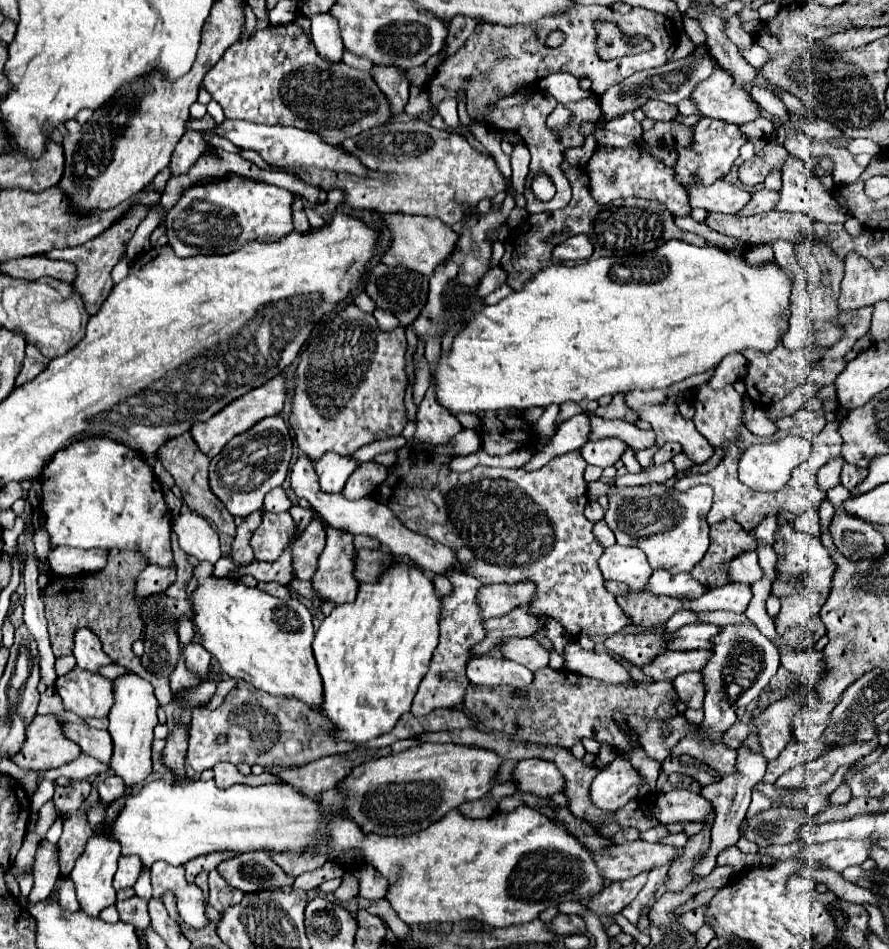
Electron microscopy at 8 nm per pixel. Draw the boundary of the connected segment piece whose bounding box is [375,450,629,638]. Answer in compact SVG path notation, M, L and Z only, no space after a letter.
M567 452L555 456L547 466L535 472L525 472L521 468L487 468L477 466L465 474L451 472L447 468L447 456L411 456L407 462L389 472L387 480L377 488L375 500L387 504L403 524L443 546L455 550L457 560L463 564L465 572L479 578L483 584L499 582L521 582L531 580L539 586L539 600L535 600L535 610L555 618L571 636L611 636L625 626L629 618L619 608L615 594L607 592L603 574L597 566L603 546L593 534L593 522L583 514L587 506L587 482L583 478L587 462L581 452Z

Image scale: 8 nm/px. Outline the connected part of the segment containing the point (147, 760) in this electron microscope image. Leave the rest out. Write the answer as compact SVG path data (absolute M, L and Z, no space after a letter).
M127 674L115 682L115 706L109 714L109 734L113 738L113 758L111 770L123 778L125 792L117 800L105 806L105 822L113 822L125 806L125 800L133 794L133 786L141 784L151 774L151 742L153 742L153 728L157 726L157 698L153 694L153 686L141 676Z

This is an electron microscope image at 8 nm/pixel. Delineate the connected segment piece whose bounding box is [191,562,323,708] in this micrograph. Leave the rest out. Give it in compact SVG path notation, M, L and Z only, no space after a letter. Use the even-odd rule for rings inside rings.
M199 562L193 568L193 578L197 580L197 588L191 594L191 612L193 612L191 618L193 618L193 624L199 628L203 648L207 648L207 652L213 658L217 658L221 670L273 696L281 696L281 694L295 696L307 702L309 706L319 708L319 698L323 698L323 686L321 686L313 652L311 652L313 624L311 624L309 608L297 598L281 600L259 588L251 588L235 578L227 578L227 576L217 578L213 576L211 562Z

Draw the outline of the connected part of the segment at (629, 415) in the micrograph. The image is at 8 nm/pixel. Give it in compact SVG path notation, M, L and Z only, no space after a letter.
M615 394L611 404L599 406L595 410L595 414L603 416L603 418L621 418L621 420L627 420L627 422L637 422L637 414L633 414L631 408L625 404L623 394Z

